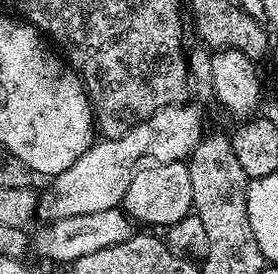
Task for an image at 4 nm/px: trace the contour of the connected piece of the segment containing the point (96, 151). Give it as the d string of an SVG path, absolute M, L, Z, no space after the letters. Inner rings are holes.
M190 104L169 105L120 137L95 140L88 151L84 151L84 155L80 155L80 159L76 159L76 163L68 167L68 171L58 174L49 182L50 190L41 194L37 216L49 223L68 219L70 216L117 209L143 162L159 165L186 161L204 136L202 113Z

